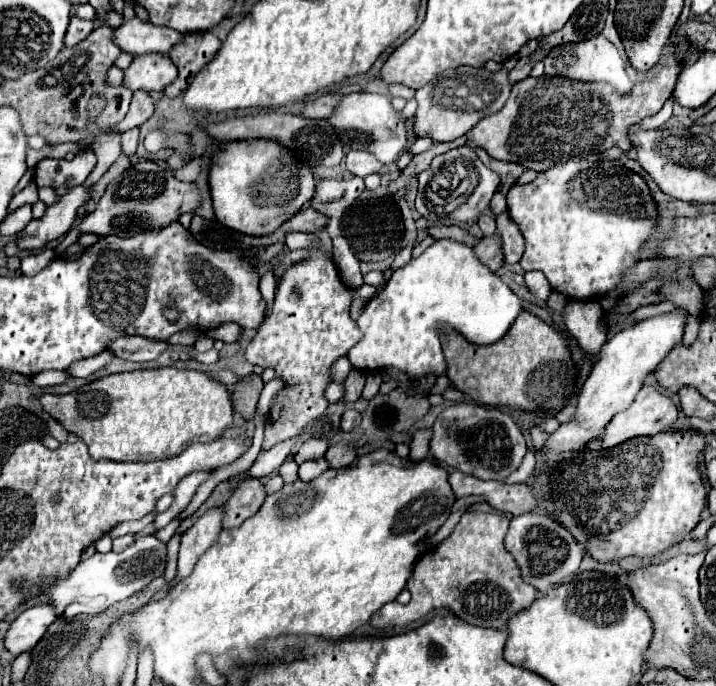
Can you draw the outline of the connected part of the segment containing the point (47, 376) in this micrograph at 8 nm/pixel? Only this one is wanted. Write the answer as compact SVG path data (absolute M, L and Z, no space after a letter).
M46 370L38 376L32 376L32 384L36 386L54 386L54 384L64 384L70 378L68 372L64 370Z

